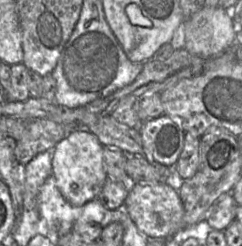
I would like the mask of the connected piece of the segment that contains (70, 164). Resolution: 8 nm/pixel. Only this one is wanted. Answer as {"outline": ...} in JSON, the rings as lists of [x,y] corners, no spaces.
{"outline":[[[76,129],[61,140],[52,151],[52,176],[63,197],[74,206],[96,199],[108,179],[103,161],[104,147],[87,129]]]}

